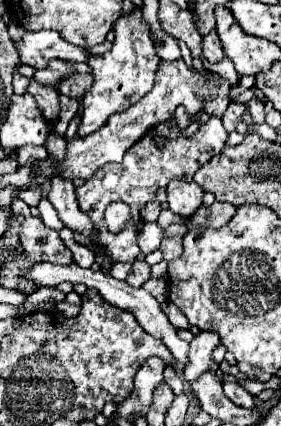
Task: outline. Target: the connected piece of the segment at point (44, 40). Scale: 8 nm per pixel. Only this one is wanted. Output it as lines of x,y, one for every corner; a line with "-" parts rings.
33,31
25,33
17,43
19,63
29,65
33,69
47,67
51,59
63,59
63,61
87,61
89,53
85,53
83,47
73,47
71,43
65,43
61,35
55,31

